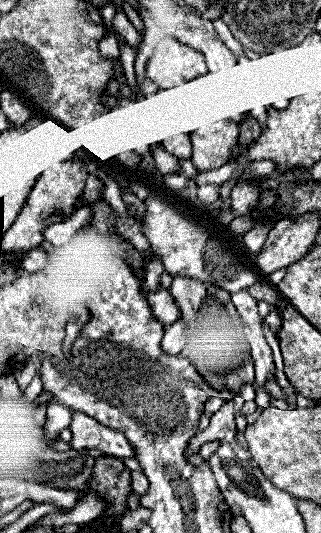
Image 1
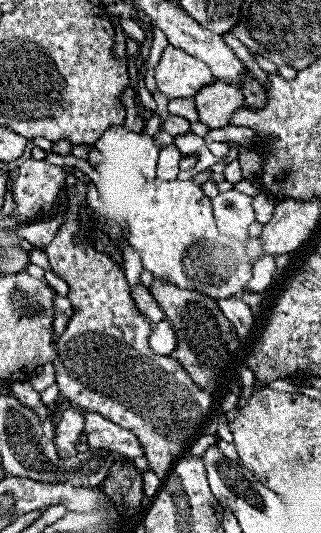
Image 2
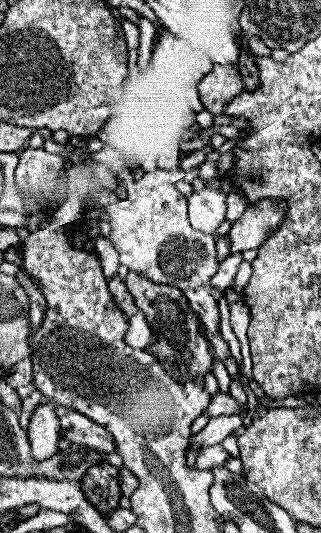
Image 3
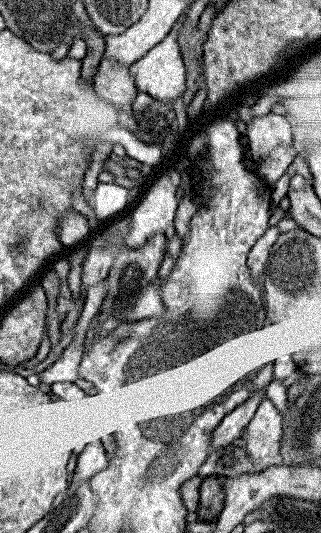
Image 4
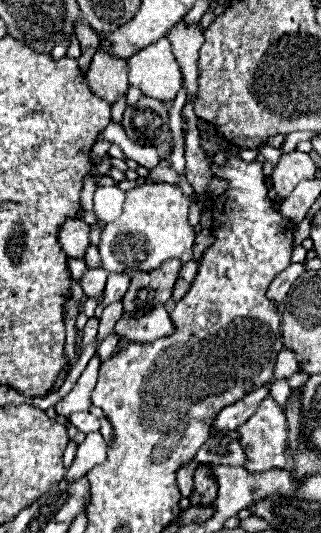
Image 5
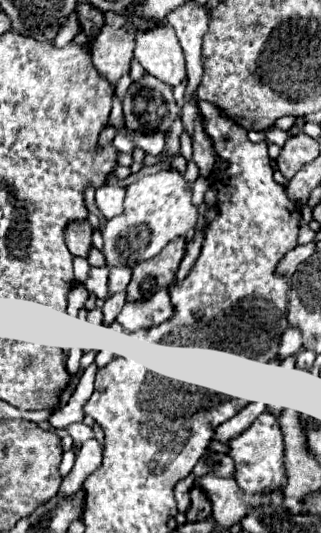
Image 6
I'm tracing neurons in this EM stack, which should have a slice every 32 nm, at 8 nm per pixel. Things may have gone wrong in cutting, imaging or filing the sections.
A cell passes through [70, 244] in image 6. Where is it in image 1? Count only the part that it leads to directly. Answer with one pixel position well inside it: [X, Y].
[288, 241]

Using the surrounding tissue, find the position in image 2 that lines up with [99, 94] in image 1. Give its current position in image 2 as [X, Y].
[112, 98]

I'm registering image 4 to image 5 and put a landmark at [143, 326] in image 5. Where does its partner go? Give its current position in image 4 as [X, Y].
[130, 305]

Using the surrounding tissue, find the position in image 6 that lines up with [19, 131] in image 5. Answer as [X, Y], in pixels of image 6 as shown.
[20, 128]

